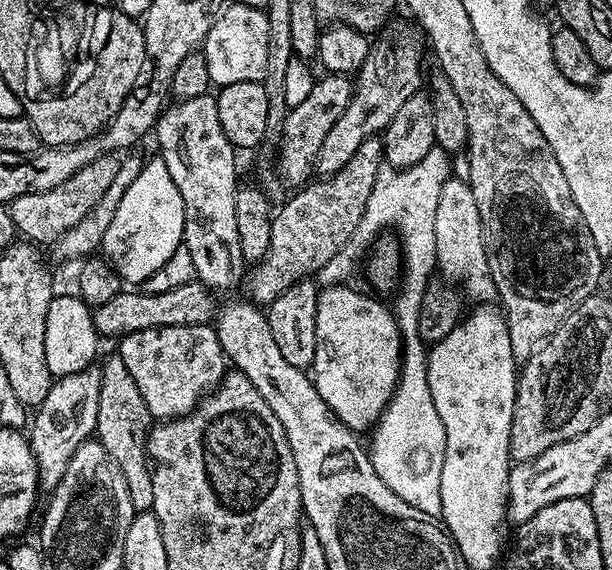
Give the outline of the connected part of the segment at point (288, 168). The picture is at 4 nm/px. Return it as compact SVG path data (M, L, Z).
M324 75L316 79L309 93L309 98L301 105L290 109L284 120L283 136L277 141L279 147L278 175L288 185L299 186L308 179L307 175L315 172L315 159L321 150L321 142L325 142L325 134L333 130L333 122L345 114L345 106L349 106L353 84L346 76Z

